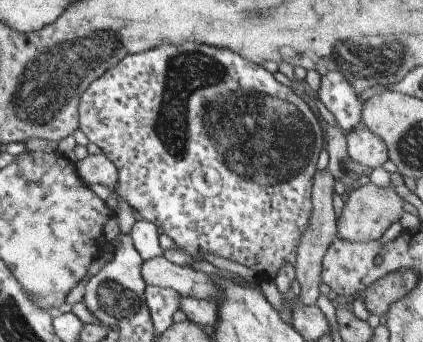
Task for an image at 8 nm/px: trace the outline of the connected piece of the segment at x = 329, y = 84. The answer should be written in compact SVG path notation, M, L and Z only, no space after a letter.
M329 71L321 75L317 98L333 114L343 130L352 130L359 122L362 104L355 89L338 72Z

